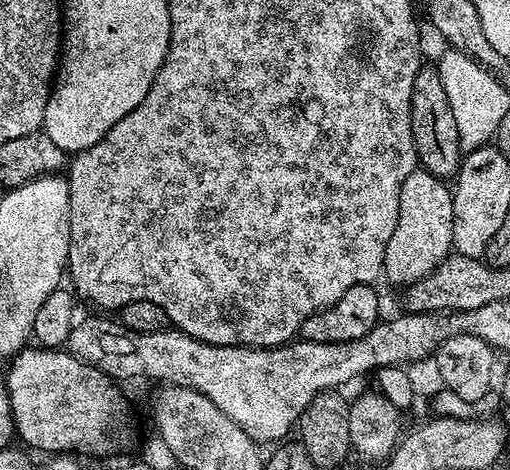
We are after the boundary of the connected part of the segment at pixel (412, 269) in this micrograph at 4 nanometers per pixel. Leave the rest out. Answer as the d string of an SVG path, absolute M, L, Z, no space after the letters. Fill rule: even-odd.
M421 169L412 171L403 181L399 192L398 222L390 243L386 243L383 276L399 287L413 285L415 281L433 273L452 249L453 199L441 178Z

